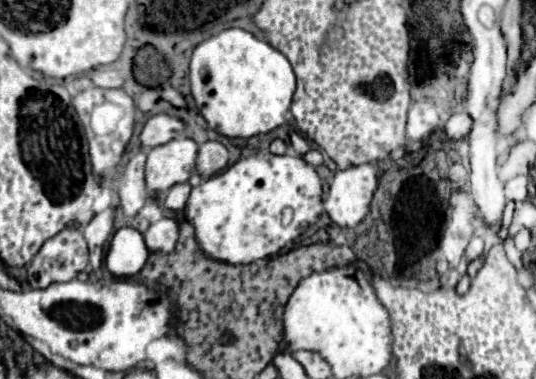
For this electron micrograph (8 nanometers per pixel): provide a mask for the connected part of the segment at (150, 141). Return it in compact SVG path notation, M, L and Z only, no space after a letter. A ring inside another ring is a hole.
M168 114L150 116L140 132L140 146L154 148L154 146L166 144L168 140L174 140L178 132L182 132L182 128L184 124L178 118L172 118Z

